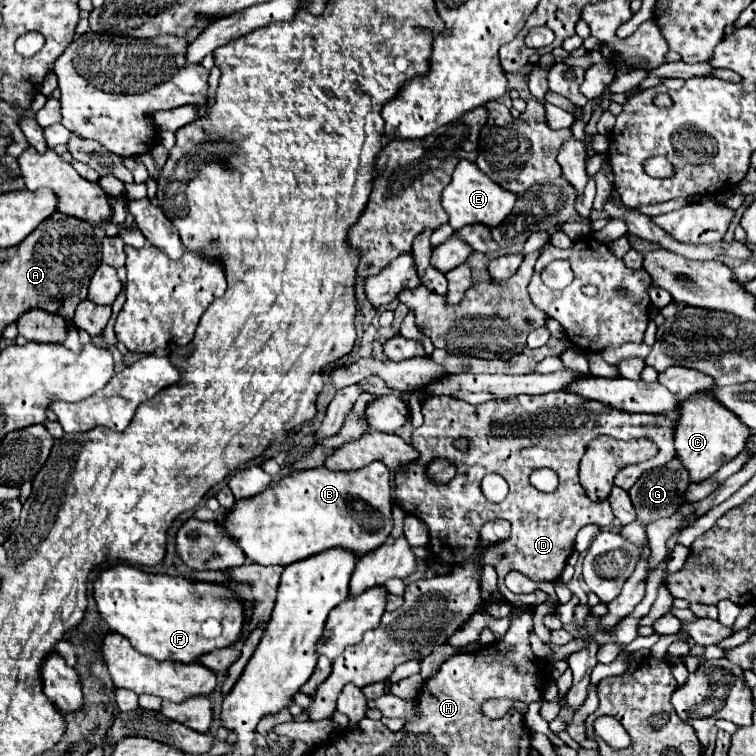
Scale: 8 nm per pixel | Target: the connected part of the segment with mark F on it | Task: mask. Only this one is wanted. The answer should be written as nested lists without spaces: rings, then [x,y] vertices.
[[[119,564],[95,580],[95,602],[113,632],[125,636],[139,652],[155,660],[181,664],[235,644],[243,630],[243,598],[213,582],[191,582],[181,576],[151,574]]]

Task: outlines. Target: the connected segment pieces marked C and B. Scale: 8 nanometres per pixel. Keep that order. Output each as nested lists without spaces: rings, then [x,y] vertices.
[[[699,392],[693,400],[687,400],[675,428],[675,450],[683,468],[689,472],[689,482],[703,482],[713,476],[725,462],[733,460],[745,448],[747,436],[751,436],[751,430],[745,424],[739,424],[727,408],[711,400],[705,392]]]
[[[373,462],[361,470],[333,472],[327,468],[299,470],[291,476],[281,478],[277,484],[269,484],[259,496],[245,498],[233,504],[231,514],[225,518],[225,532],[233,536],[247,558],[255,564],[279,564],[289,566],[305,560],[329,548],[345,548],[357,556],[365,556],[377,550],[391,534],[391,474],[385,464]]]

